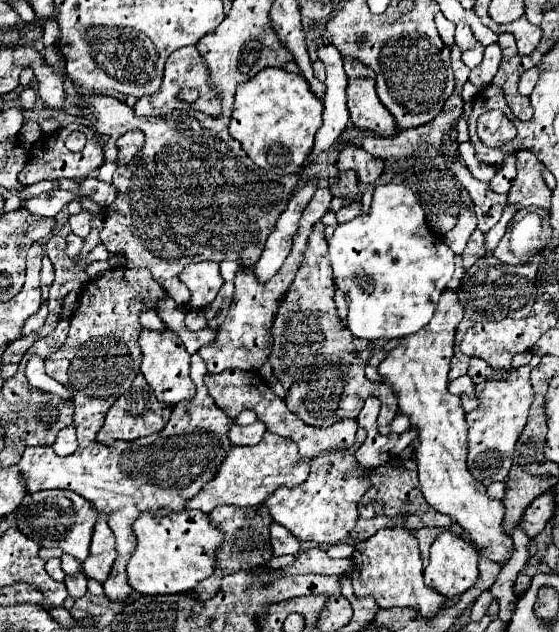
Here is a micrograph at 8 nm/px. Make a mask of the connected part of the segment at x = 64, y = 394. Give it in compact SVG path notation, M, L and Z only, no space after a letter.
M34 355L26 365L25 374L28 382L37 389L56 394L64 400L70 400L72 395L64 385L58 383L46 374L45 361Z

